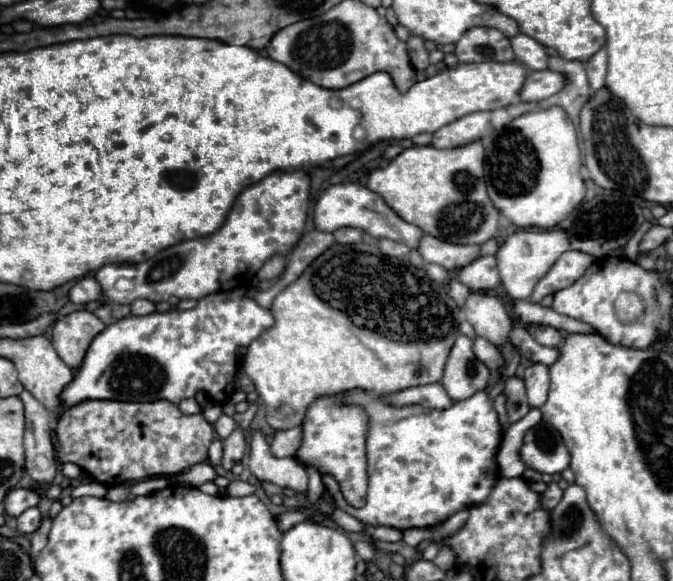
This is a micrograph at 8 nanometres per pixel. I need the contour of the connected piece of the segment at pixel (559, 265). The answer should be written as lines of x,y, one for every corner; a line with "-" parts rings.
577,250
563,252
559,256
559,260
553,264
553,268
549,270
549,274
535,286
529,300
541,302
543,296
555,294
557,290
571,286
575,280
579,280
585,274
585,270
591,266
593,260
595,258
591,258
589,254
583,254
583,252
577,252

